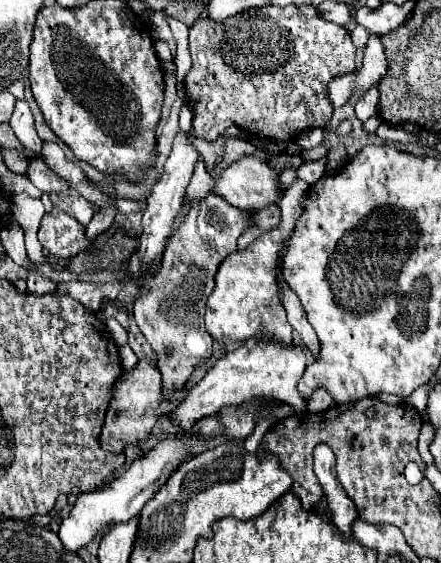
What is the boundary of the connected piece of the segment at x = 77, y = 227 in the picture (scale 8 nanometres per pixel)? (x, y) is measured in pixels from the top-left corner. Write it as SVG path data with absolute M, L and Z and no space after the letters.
M55 206L43 216L37 238L51 256L63 260L93 248L93 242L85 236L85 226Z

